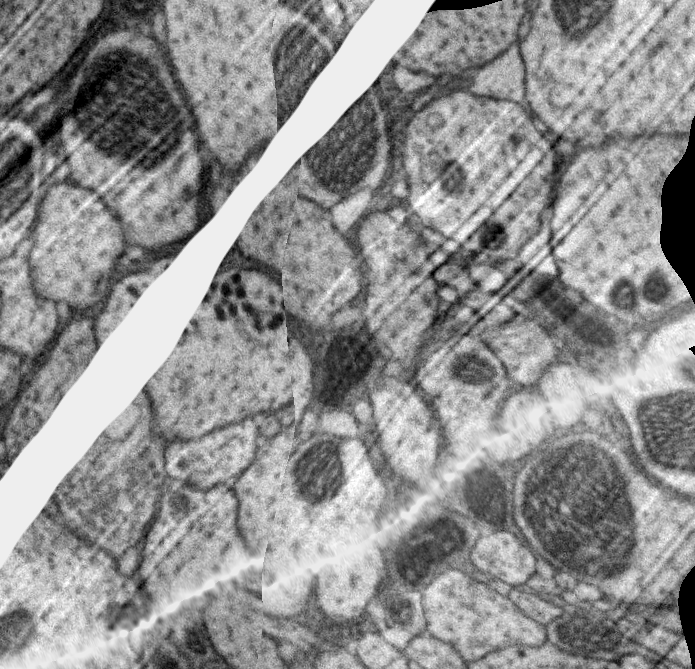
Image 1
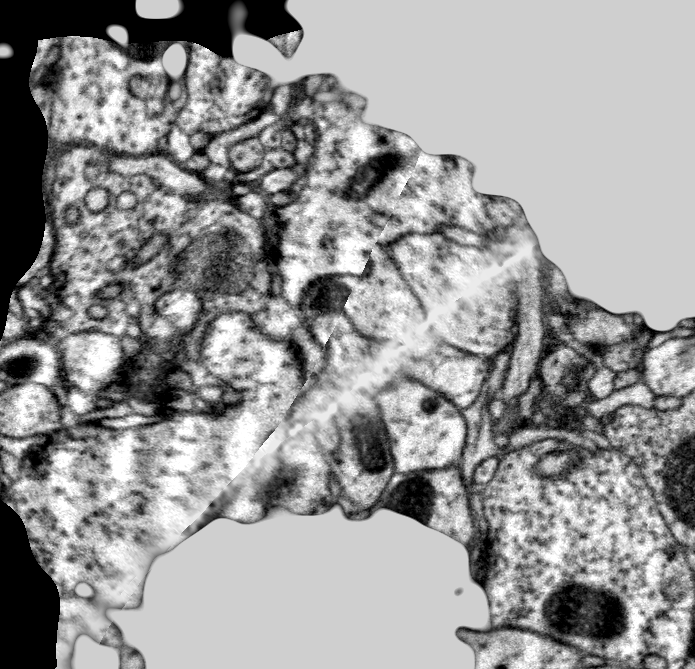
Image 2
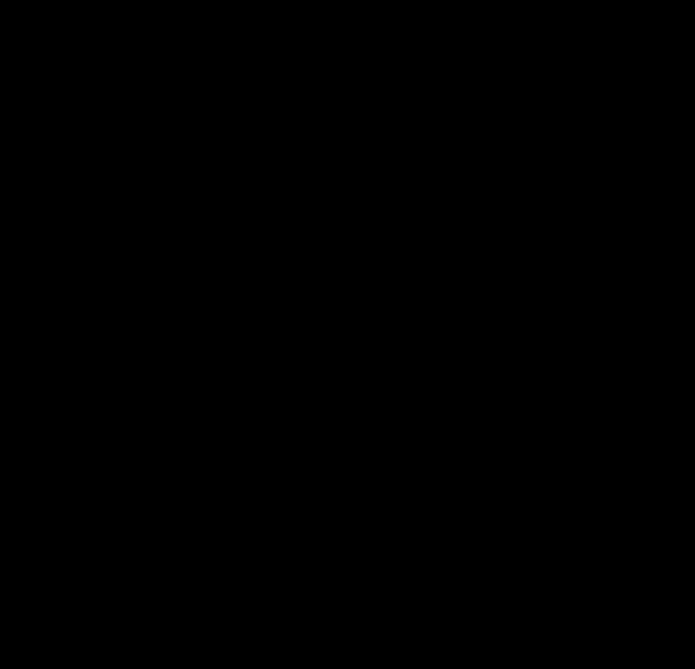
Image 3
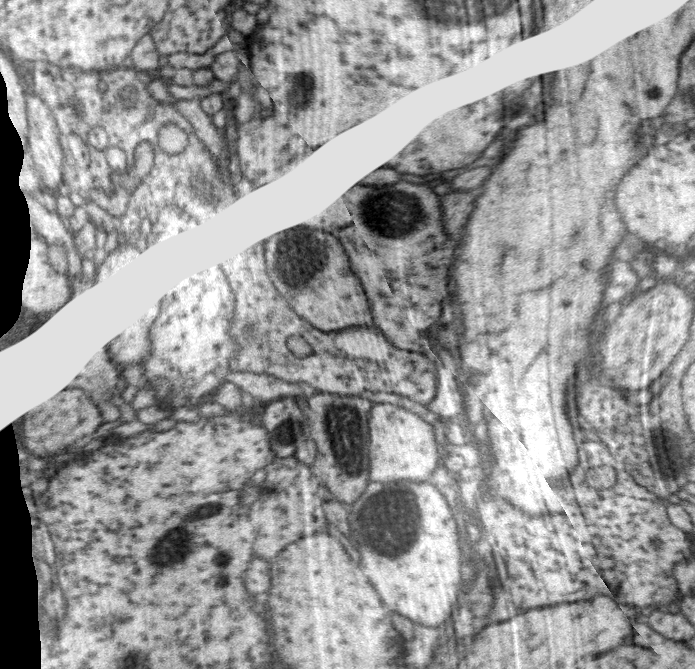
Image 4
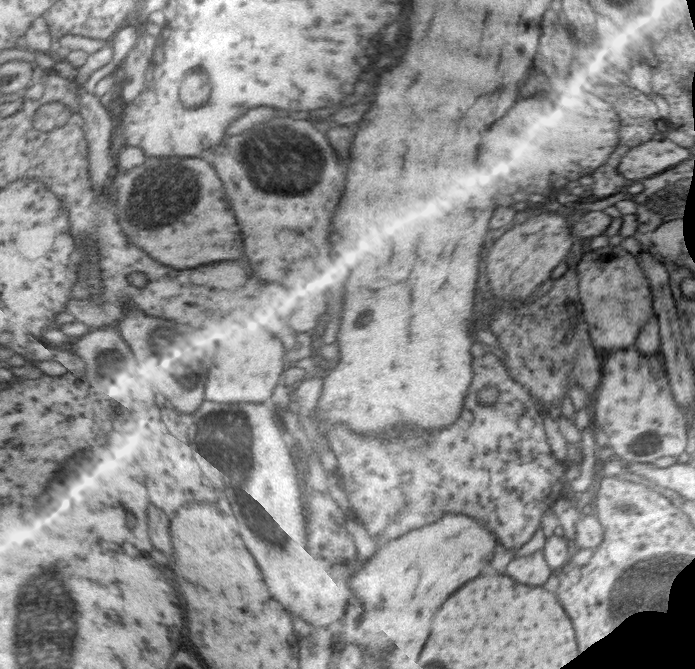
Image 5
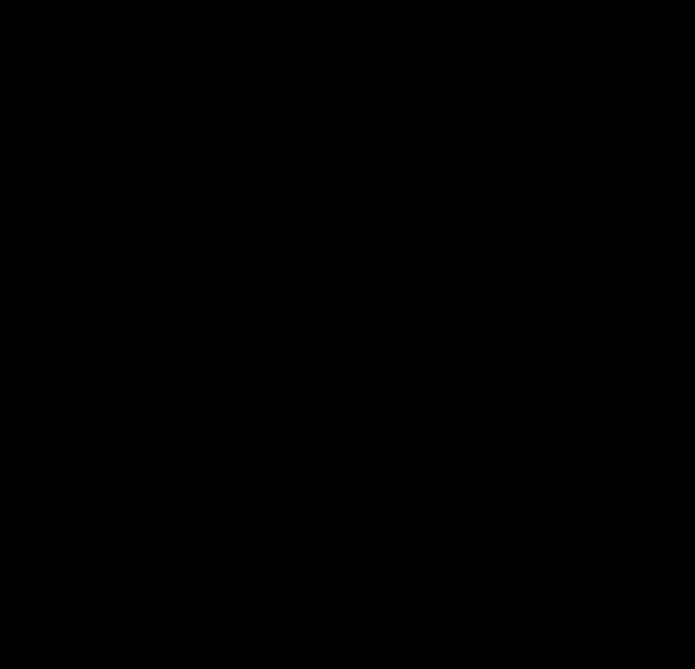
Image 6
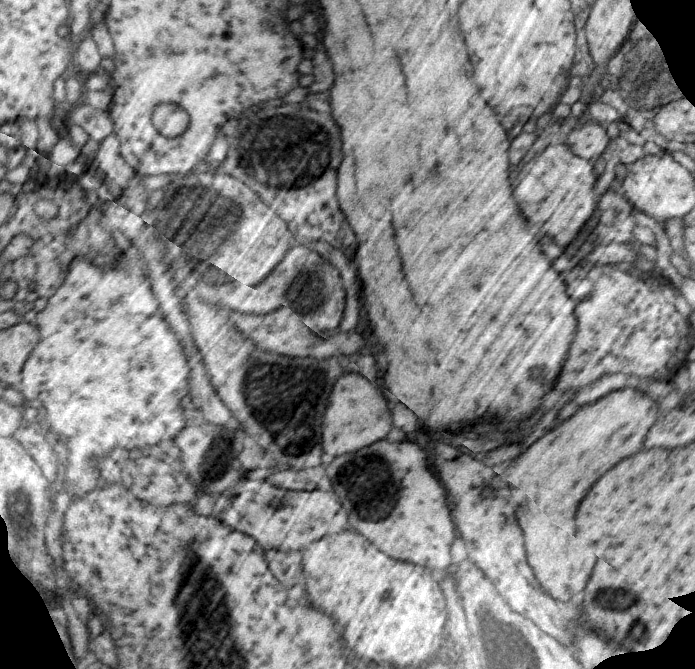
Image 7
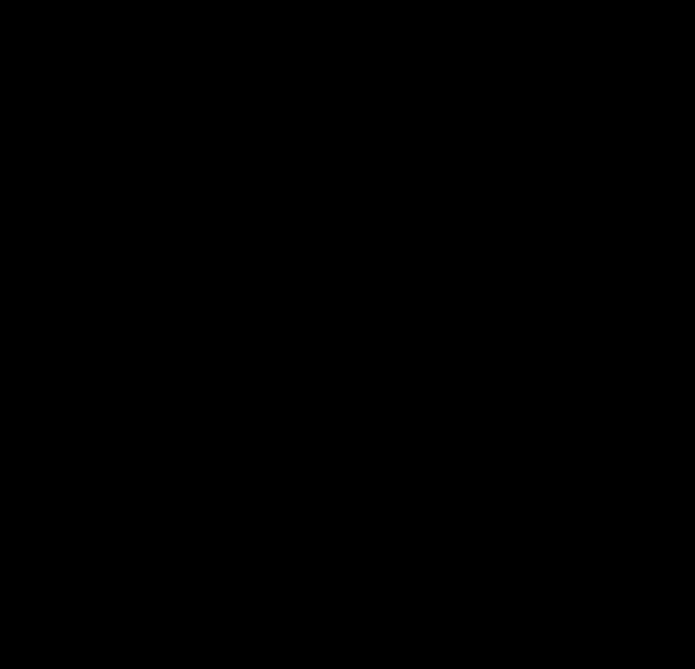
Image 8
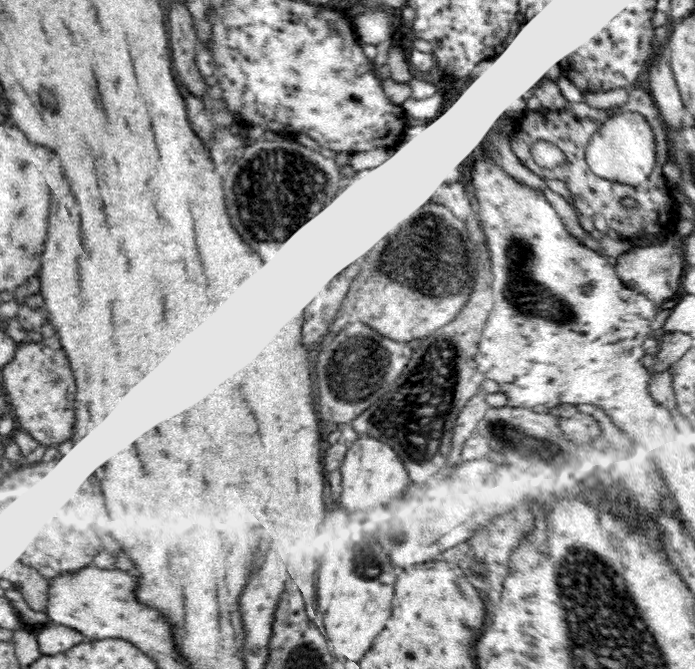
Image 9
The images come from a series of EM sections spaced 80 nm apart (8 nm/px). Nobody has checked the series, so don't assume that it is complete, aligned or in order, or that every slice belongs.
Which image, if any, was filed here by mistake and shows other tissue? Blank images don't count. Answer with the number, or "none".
1

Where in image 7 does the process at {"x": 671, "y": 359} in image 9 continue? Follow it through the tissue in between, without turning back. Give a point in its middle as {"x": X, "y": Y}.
{"x": 7, "y": 420}

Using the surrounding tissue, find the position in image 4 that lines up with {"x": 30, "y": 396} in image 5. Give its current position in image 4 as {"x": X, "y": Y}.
{"x": 151, "y": 453}

